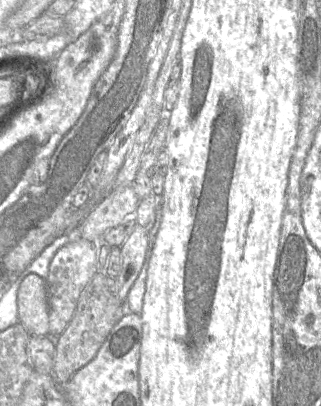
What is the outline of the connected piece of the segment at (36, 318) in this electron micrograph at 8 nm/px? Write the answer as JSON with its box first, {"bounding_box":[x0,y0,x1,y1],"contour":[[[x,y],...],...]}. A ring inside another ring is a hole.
{"bounding_box":[18,274,49,336],"contour":[[[29,274],[20,285],[18,317],[31,336],[49,335],[47,285],[37,274]]]}

